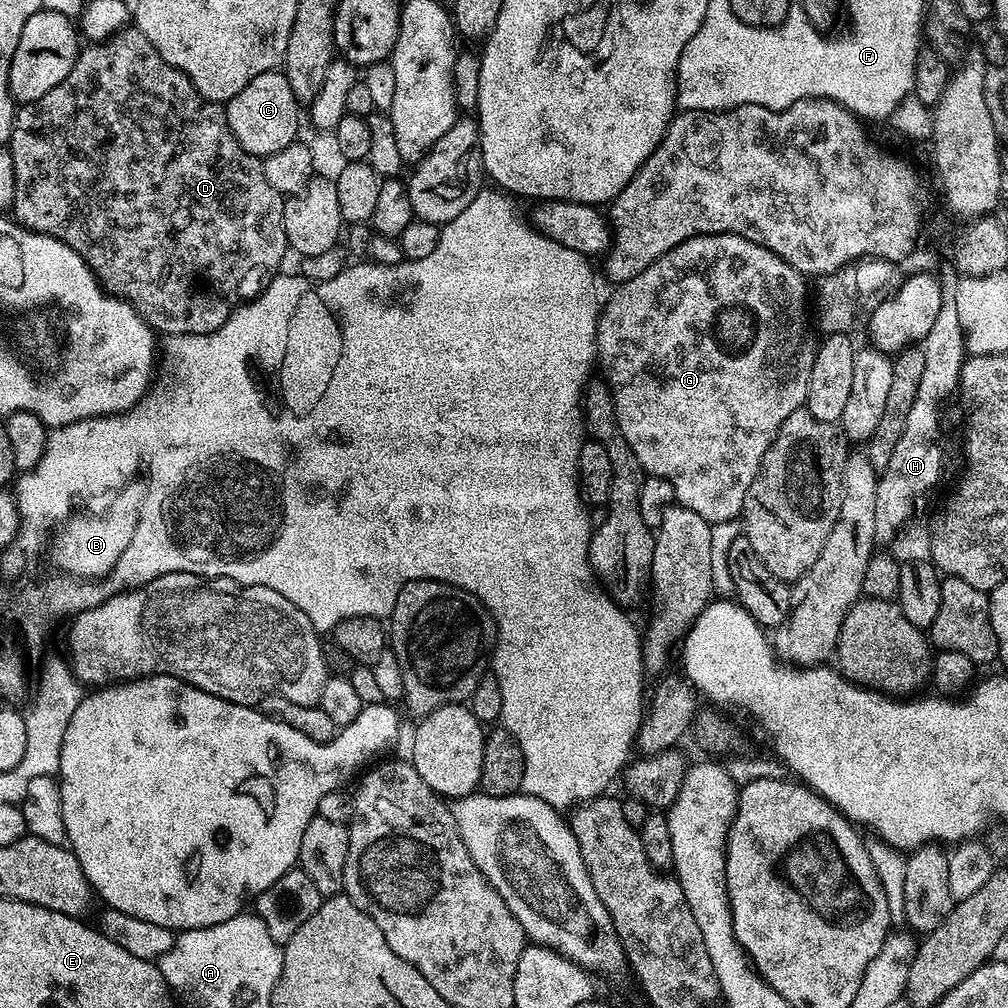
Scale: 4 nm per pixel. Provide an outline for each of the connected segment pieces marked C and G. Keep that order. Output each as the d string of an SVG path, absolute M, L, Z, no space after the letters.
M280 70L258 74L258 78L253 78L249 84L242 86L242 90L238 90L238 94L234 94L234 98L226 101L228 125L234 138L238 138L251 156L261 158L297 143L300 108L301 101L297 100L287 76Z
M719 232L713 236L695 236L658 258L642 274L627 280L625 284L613 287L596 327L596 355L598 368L602 373L616 407L616 421L622 430L622 438L634 450L634 458L644 467L645 473L658 478L666 478L674 486L675 503L702 514L709 524L735 520L743 513L746 494L750 482L756 480L762 466L766 450L774 442L782 422L794 414L794 410L805 407L808 398L810 370L814 366L816 344L808 341L804 333L804 280L797 268L792 268L782 258L778 258L760 242L750 242L729 232Z

